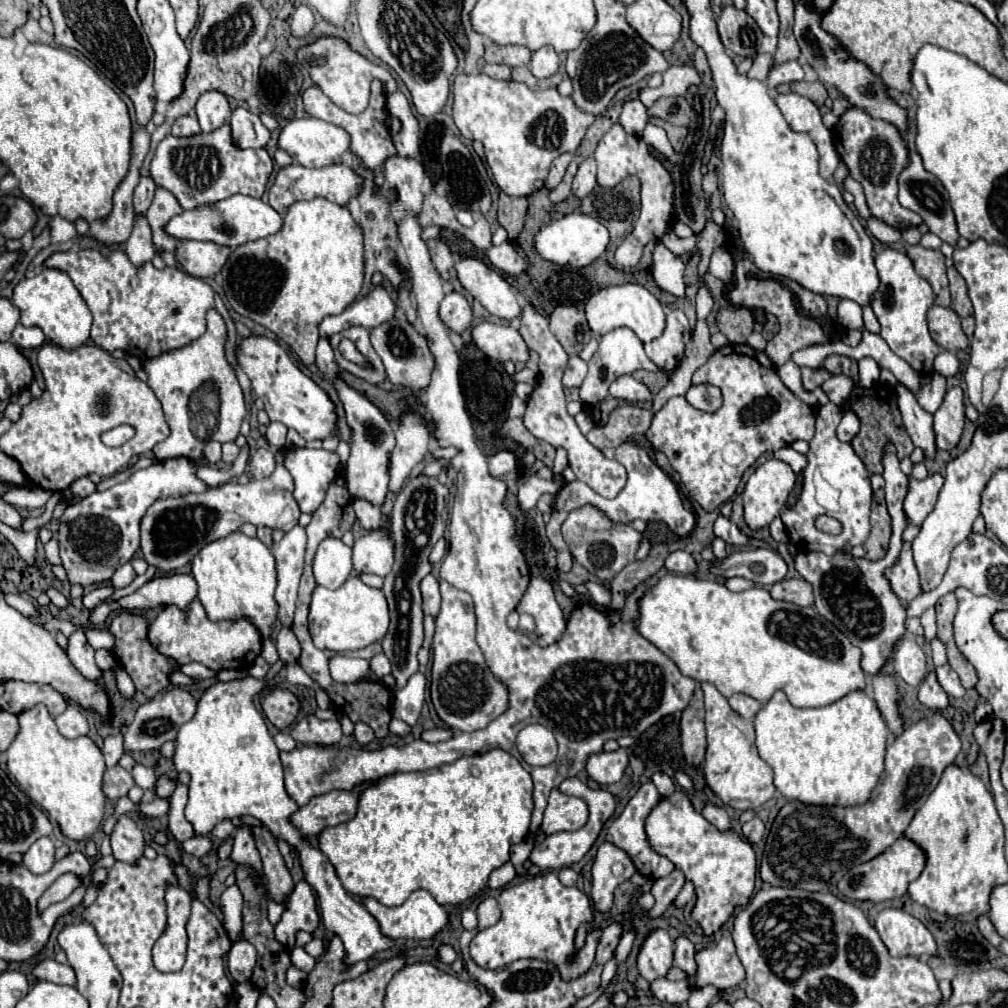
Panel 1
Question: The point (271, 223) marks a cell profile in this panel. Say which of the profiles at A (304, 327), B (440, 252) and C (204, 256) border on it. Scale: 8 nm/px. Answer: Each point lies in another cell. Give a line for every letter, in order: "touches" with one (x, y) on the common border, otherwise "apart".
A: touches (261, 238)
B: apart
C: touches (207, 240)

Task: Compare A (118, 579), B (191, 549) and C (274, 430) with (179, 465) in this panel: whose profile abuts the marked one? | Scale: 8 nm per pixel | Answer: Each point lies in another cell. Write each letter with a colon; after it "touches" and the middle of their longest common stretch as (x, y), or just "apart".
A: touches (117, 568)
B: touches (154, 503)
C: apart

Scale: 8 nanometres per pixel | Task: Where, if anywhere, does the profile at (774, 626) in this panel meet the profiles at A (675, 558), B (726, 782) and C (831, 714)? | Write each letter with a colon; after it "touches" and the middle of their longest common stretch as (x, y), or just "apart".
A: touches (680, 574)
B: touches (715, 687)
C: touches (810, 707)

